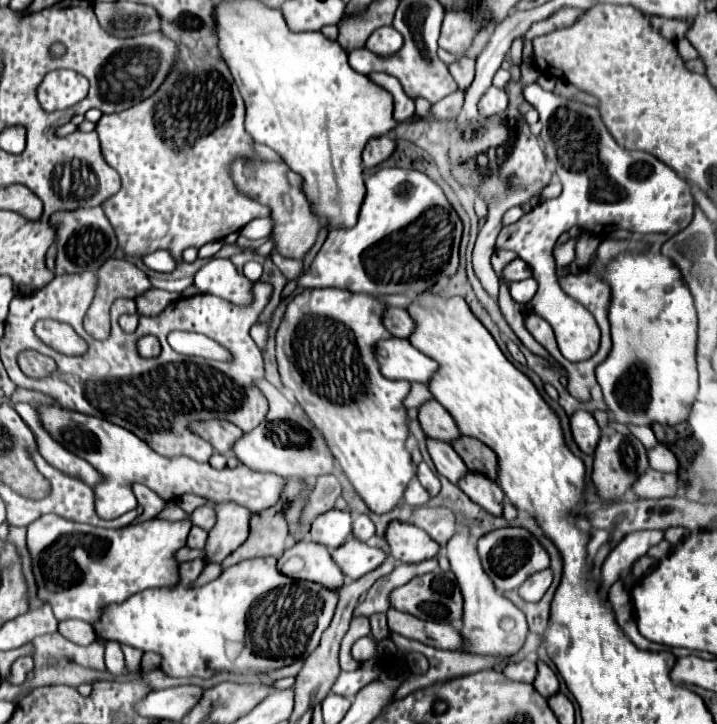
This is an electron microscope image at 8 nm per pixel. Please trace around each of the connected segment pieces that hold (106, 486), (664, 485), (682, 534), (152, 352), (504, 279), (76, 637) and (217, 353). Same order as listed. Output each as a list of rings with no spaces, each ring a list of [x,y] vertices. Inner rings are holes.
[[[35,404],[35,410],[39,414],[41,426],[51,434],[53,440],[57,440],[63,448],[69,448],[69,452],[77,454],[79,458],[85,458],[93,468],[97,468],[105,476],[105,482],[95,488],[97,514],[101,518],[117,518],[127,510],[131,510],[129,508],[131,482],[145,484],[167,502],[177,500],[183,494],[197,494],[207,498],[209,502],[237,502],[247,506],[251,512],[259,512],[263,508],[273,506],[279,500],[281,486],[285,482],[281,476],[255,472],[243,464],[239,464],[233,470],[229,468],[215,470],[207,462],[201,464],[185,456],[163,458],[161,454],[153,452],[133,432],[115,426],[111,422],[105,422],[103,418],[87,416],[81,412],[69,412],[67,408],[59,408],[57,404]]]
[[[647,470],[635,484],[633,492],[639,498],[665,498],[675,496],[679,492],[679,478],[677,474],[665,474],[657,470]]]
[[[671,527],[665,531],[664,539],[673,545],[679,544],[686,536],[688,531],[683,527]]]
[[[143,336],[137,342],[137,348],[139,348],[141,356],[157,356],[159,354],[159,340],[155,336]]]
[[[515,258],[513,262],[509,262],[503,268],[503,272],[501,272],[501,280],[499,280],[499,302],[505,304],[505,294],[509,294],[509,284],[525,280],[525,278],[531,278],[531,268],[521,258]]]
[[[67,620],[67,622],[59,622],[59,632],[81,646],[88,646],[96,640],[95,632],[91,624],[87,622],[79,622],[79,620]]]
[[[171,332],[169,334],[169,346],[185,356],[201,356],[211,360],[229,360],[231,354],[223,350],[223,346],[215,344],[207,336],[201,334],[187,334],[187,332]]]

